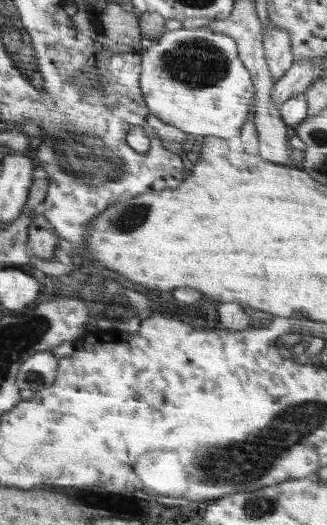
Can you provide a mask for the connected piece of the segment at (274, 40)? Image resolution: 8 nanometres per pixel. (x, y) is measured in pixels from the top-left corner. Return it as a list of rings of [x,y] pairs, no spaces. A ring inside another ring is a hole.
[[[269,22],[267,29],[262,33],[262,46],[270,75],[273,82],[277,82],[294,65],[289,32],[285,32],[283,28]]]

